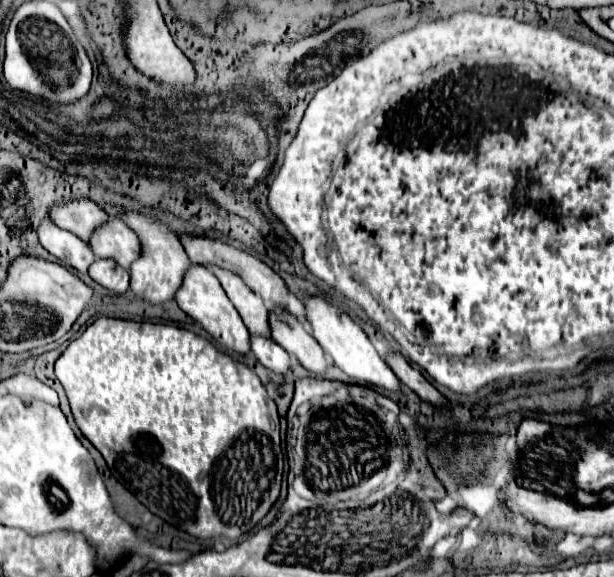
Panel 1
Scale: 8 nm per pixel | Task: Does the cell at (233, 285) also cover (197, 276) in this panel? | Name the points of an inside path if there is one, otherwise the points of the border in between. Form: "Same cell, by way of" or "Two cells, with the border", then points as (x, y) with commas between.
Two cells, with the border (210, 267), (211, 272), (219, 279), (223, 290), (227, 293), (227, 298), (241, 315), (250, 333)

